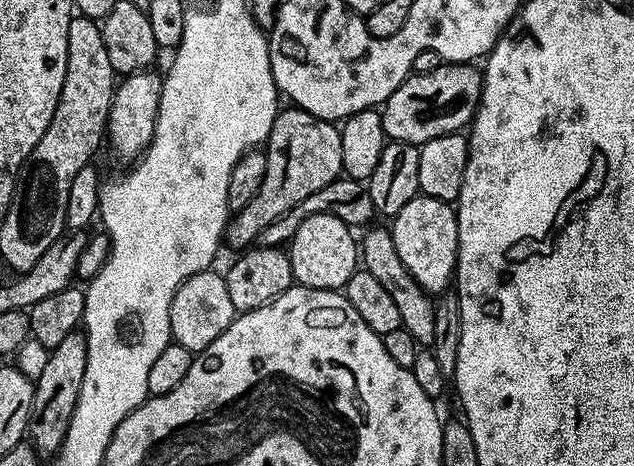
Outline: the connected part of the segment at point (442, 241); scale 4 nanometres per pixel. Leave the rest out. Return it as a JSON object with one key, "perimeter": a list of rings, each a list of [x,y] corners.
{"perimeter":[[[418,194],[389,223],[393,245],[405,269],[429,293],[442,293],[452,286],[459,261],[459,217],[452,204]]]}

